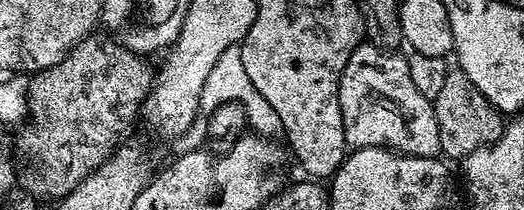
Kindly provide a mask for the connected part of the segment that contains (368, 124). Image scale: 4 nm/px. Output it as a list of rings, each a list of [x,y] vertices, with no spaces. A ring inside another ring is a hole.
[[[363,43],[348,59],[338,84],[338,102],[344,123],[347,146],[354,149],[388,149],[405,153],[407,157],[438,157],[440,153],[440,131],[436,123],[431,98],[420,95],[412,75],[408,75],[406,57],[398,51],[377,49],[375,45]]]

